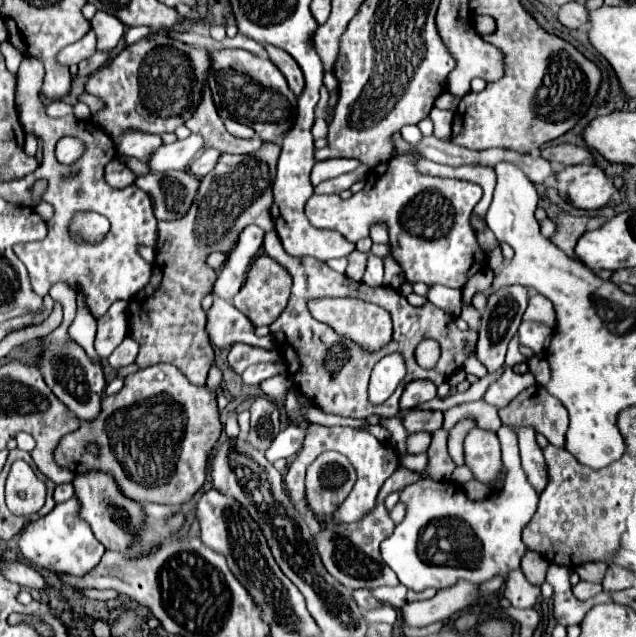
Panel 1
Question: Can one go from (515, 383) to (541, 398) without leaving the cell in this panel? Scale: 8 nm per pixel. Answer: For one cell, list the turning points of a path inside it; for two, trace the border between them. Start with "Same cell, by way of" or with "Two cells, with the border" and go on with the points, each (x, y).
Two cells, with the border (497, 409), (507, 406), (520, 392), (523, 392), (528, 386), (533, 386), (537, 383)

